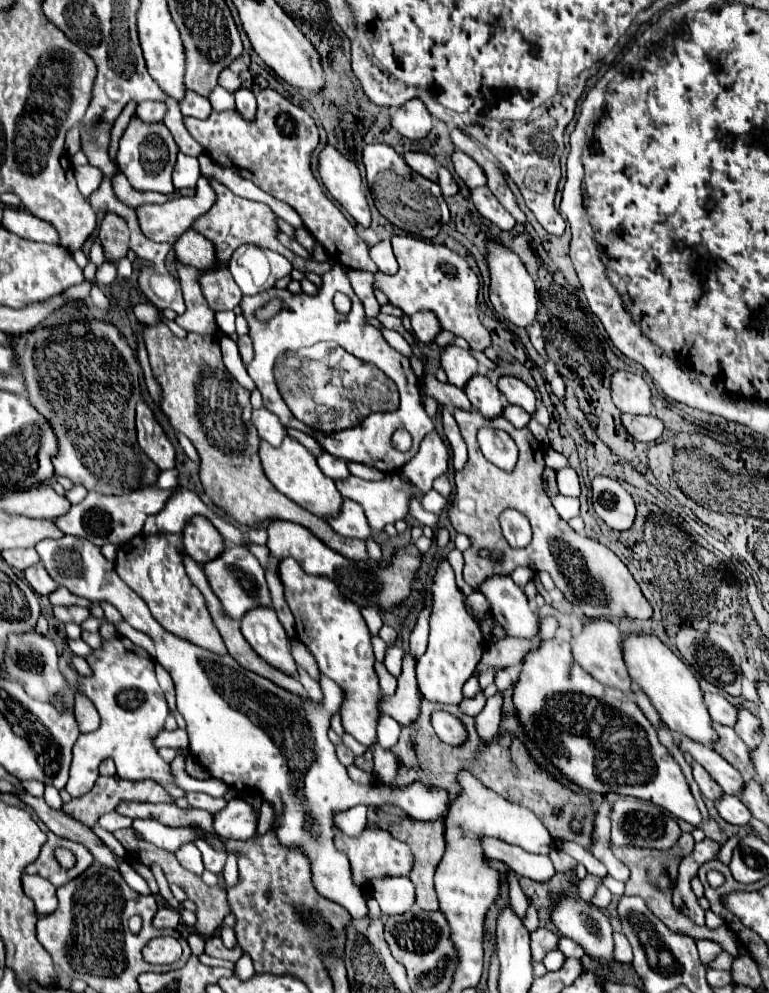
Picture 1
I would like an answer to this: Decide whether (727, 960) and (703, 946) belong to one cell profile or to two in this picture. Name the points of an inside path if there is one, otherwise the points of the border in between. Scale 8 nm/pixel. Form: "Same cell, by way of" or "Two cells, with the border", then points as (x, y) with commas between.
Two cells, with the border (708, 968), (709, 965), (723, 951)

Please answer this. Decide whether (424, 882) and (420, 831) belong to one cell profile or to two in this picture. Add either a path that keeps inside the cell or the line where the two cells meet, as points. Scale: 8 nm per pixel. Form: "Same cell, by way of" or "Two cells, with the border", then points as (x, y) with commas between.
Same cell, by way of (424, 857)

